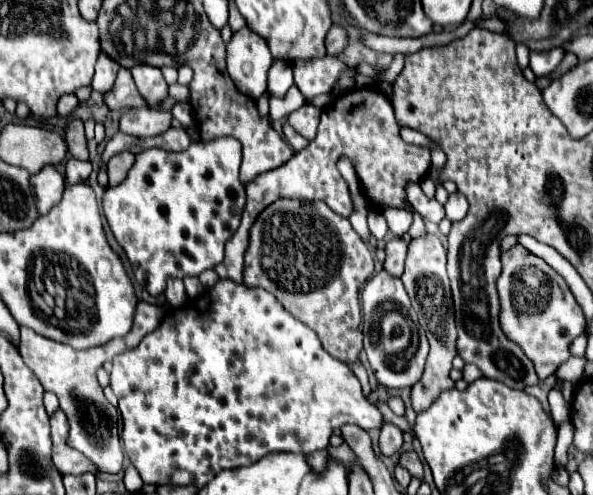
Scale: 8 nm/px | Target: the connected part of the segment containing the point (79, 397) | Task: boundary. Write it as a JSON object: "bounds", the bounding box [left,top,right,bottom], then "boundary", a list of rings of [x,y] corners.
{"bounds":[20,303,164,473],"boundary":[[[138,303],[134,325],[126,337],[112,339],[106,345],[92,347],[86,351],[76,351],[68,345],[50,341],[34,331],[20,327],[20,355],[24,363],[34,371],[38,381],[46,391],[54,391],[60,401],[60,409],[68,417],[68,447],[86,455],[98,469],[98,473],[120,473],[124,469],[124,453],[120,445],[120,411],[104,397],[102,387],[96,381],[96,371],[106,363],[112,361],[116,355],[124,353],[130,347],[136,347],[150,331],[154,331],[164,319],[164,311],[158,305]]]}

